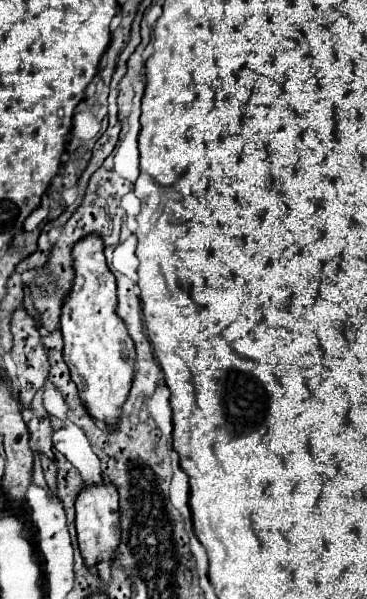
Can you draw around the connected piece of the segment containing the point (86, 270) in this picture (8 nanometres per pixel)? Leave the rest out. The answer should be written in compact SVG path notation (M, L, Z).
M85 235L75 243L73 271L75 279L61 307L63 359L89 413L111 425L131 389L135 347L125 321L117 315L117 279L105 263L105 245L99 235Z

